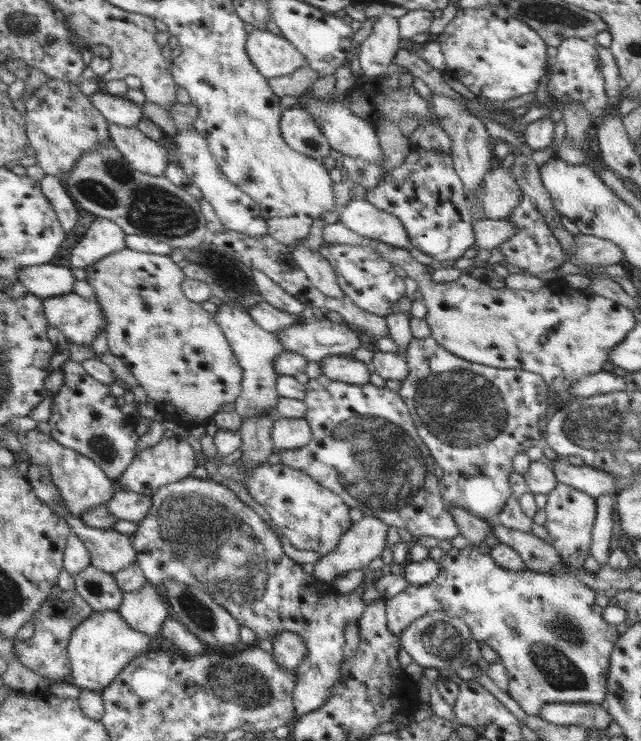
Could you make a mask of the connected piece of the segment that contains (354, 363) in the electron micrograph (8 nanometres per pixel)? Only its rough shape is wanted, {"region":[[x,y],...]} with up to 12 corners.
{"region":[[336,355],[323,373],[353,385],[372,382],[373,369],[356,357]]}

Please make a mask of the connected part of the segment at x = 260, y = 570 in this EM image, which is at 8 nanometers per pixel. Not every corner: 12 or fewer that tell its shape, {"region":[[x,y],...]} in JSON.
{"region":[[228,486],[161,487],[132,536],[158,586],[198,586],[308,645],[299,716],[342,680],[368,608],[292,562]]}

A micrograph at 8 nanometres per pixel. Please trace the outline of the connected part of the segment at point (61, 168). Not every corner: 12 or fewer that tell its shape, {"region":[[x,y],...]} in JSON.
{"region":[[47,80],[27,100],[38,165],[71,173],[113,141],[80,82]]}

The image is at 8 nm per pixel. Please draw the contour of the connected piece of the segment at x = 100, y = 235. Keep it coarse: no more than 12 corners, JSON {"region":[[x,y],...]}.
{"region":[[98,216],[70,256],[88,268],[127,247],[129,234]]}

